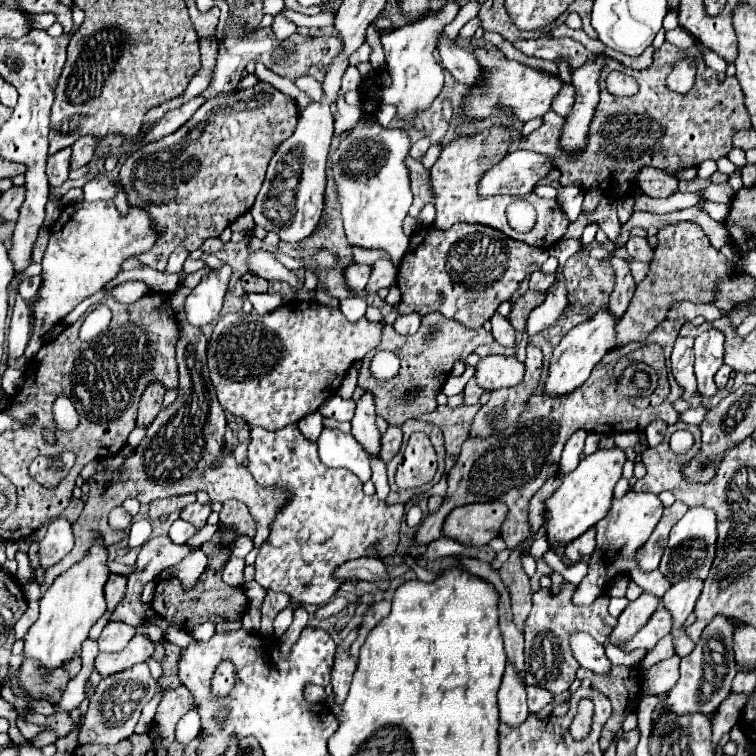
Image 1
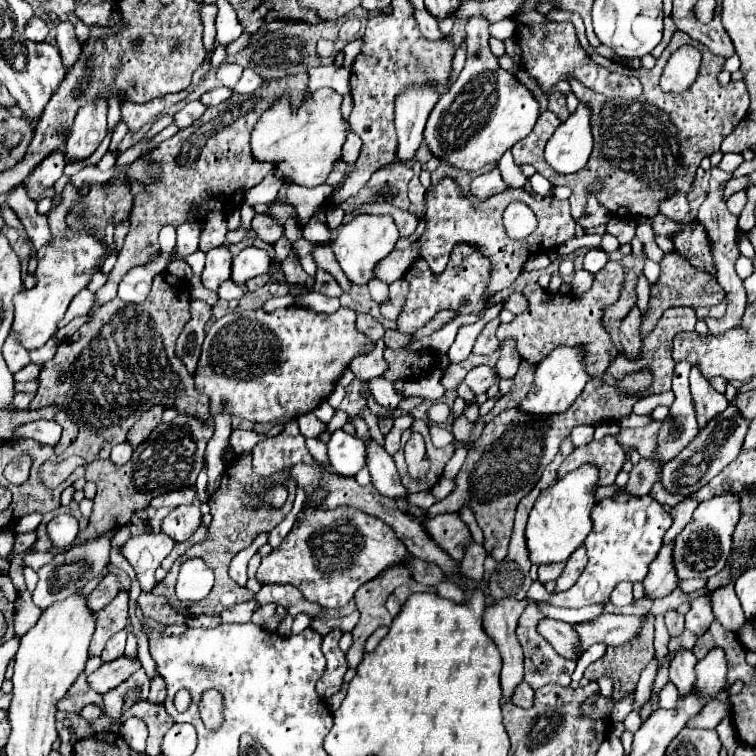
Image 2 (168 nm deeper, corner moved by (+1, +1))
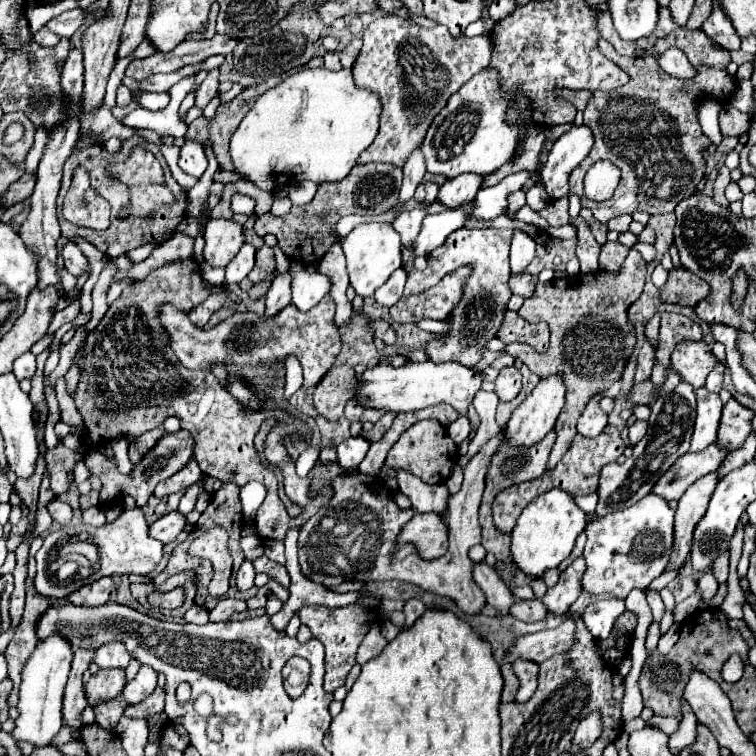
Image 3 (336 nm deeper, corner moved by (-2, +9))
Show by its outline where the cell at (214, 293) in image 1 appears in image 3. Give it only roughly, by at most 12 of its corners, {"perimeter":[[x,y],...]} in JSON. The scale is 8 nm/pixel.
{"perimeter":[[209,219],[205,261],[225,267],[245,243],[233,219]]}

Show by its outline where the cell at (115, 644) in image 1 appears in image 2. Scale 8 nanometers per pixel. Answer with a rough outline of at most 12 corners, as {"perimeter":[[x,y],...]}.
{"perimeter":[[126,631],[108,639],[102,661],[118,659],[124,653]]}

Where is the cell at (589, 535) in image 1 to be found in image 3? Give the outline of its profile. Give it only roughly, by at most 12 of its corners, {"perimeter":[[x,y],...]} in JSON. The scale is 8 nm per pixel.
{"perimeter":[[575,559],[547,589],[543,605],[563,615],[581,593],[585,559]]}

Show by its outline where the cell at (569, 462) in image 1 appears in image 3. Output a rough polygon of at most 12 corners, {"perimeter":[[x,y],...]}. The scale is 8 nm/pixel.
{"perimeter":[[599,399],[589,401],[577,431],[597,437],[607,427],[607,413]]}

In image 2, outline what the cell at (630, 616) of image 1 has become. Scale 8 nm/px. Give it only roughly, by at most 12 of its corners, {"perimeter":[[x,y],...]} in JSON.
{"perimeter":[[664,545],[650,565],[644,599],[658,599],[676,589],[678,577]]}

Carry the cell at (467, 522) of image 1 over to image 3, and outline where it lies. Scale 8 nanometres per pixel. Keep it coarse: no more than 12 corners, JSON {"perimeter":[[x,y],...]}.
{"perimeter":[[415,513],[397,537],[421,559],[447,551],[441,515]]}

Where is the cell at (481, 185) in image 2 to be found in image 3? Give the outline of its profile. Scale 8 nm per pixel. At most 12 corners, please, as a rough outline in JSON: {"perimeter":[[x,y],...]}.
{"perimeter":[[459,175],[439,187],[437,201],[461,207],[475,199],[481,177]]}

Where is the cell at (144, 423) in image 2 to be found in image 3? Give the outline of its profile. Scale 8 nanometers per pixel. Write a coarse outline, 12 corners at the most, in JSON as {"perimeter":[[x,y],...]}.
{"perimeter":[[157,427],[129,445],[131,463],[139,463],[165,435]]}

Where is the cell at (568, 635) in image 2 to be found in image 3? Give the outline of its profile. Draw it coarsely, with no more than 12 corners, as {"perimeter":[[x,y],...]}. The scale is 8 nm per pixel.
{"perimeter":[[515,599],[509,615],[527,621],[541,621],[545,605],[539,599]]}

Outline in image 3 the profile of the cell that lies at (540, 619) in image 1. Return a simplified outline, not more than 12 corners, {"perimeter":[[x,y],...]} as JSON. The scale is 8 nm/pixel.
{"perimeter":[[513,663],[519,679],[515,703],[525,703],[537,689],[535,663]]}

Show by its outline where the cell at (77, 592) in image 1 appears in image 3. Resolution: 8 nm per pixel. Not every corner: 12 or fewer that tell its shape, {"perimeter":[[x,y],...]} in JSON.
{"perimeter":[[37,643],[23,669],[13,737],[45,747],[63,727],[73,649]]}

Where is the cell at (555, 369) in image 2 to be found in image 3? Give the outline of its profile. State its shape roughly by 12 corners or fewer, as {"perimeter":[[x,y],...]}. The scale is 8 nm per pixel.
{"perimeter":[[561,375],[541,379],[513,411],[505,439],[533,447],[555,427]]}

